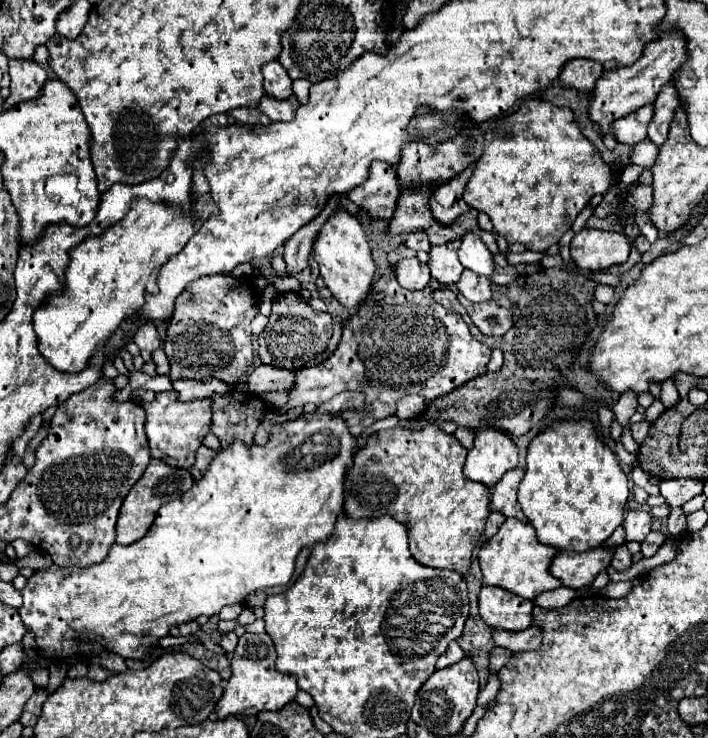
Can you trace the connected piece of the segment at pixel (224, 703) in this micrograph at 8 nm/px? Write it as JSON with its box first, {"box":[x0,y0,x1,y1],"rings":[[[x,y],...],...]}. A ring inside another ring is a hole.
{"box":[216,633,298,717],"rings":[[[244,633],[238,641],[238,647],[232,655],[232,677],[226,683],[226,691],[222,693],[220,701],[216,703],[216,717],[240,717],[240,715],[258,715],[260,711],[280,711],[286,703],[294,701],[298,687],[296,679],[290,675],[280,675],[274,667],[276,663],[276,649],[272,639],[262,633]]]}

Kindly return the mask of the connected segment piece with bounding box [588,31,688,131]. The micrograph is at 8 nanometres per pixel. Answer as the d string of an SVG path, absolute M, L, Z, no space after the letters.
M672 31L660 35L656 41L650 41L636 63L628 67L616 67L612 71L604 71L602 77L596 81L592 99L588 103L590 121L600 123L602 131L606 131L612 121L630 115L648 103L654 103L662 85L666 85L672 79L672 75L676 73L676 69L680 69L680 63L684 63L686 57L688 53L684 47L684 37L678 31Z

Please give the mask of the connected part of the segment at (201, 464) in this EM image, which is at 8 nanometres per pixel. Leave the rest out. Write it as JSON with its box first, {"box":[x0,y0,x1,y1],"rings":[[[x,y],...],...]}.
{"box":[192,447,216,473],"rings":[[[198,447],[198,451],[196,451],[196,463],[194,463],[194,467],[192,467],[192,471],[196,471],[196,473],[202,473],[206,467],[208,467],[208,463],[212,461],[212,457],[216,455],[216,451],[212,451],[212,449],[208,449],[208,447]]]}

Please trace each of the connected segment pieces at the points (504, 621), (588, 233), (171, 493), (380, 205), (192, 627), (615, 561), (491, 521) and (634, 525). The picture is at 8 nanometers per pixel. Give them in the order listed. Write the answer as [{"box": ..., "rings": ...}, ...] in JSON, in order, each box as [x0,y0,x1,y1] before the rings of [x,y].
[{"box":[478,587,532,631],"rings":[[[482,587],[478,607],[482,621],[494,629],[524,631],[532,623],[532,601],[508,595],[500,587]]]},{"box":[570,229,630,271],"rings":[[[582,229],[578,231],[570,241],[570,257],[576,263],[576,267],[586,271],[604,271],[612,265],[626,263],[630,253],[630,241],[624,233],[614,231],[600,231],[600,229]]]},{"box":[116,459,194,545],"rings":[[[152,459],[150,465],[146,467],[142,479],[130,489],[128,497],[124,499],[124,503],[120,507],[120,515],[118,515],[118,523],[116,523],[116,543],[130,545],[130,543],[142,539],[146,535],[146,531],[150,529],[150,525],[156,517],[156,511],[164,503],[174,501],[176,497],[180,497],[192,485],[194,485],[194,479],[190,477],[190,473],[186,469],[172,469],[166,463],[160,463],[158,459]]]},{"box":[346,163,400,219],"rings":[[[372,163],[372,175],[362,185],[348,191],[346,197],[364,209],[370,219],[390,219],[398,195],[400,187],[394,167],[388,167],[388,163]]]},{"box":[170,621,200,637],"rings":[[[188,621],[188,623],[182,623],[182,625],[174,625],[170,629],[170,635],[178,637],[178,635],[196,635],[200,633],[200,625],[196,621]]]},{"box":[612,545,632,571],"rings":[[[626,545],[616,547],[614,557],[612,557],[612,567],[618,569],[618,571],[624,571],[624,569],[628,569],[630,565],[632,565],[632,555],[630,555],[628,547],[626,547]]]},{"box":[484,511,506,539],"rings":[[[492,511],[490,515],[488,515],[488,521],[486,521],[486,529],[484,529],[484,537],[486,539],[490,539],[500,527],[502,527],[502,523],[506,521],[506,517],[504,515],[500,515],[500,513],[496,513],[496,511]]]},{"box":[624,511,652,541],"rings":[[[628,511],[624,519],[626,541],[644,541],[646,535],[652,531],[652,515],[648,511]]]}]

